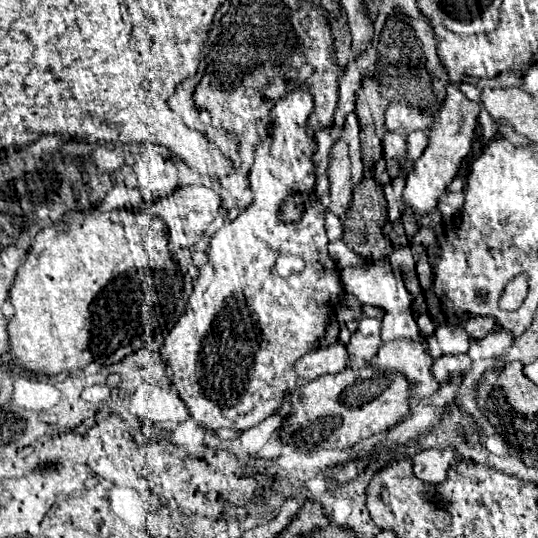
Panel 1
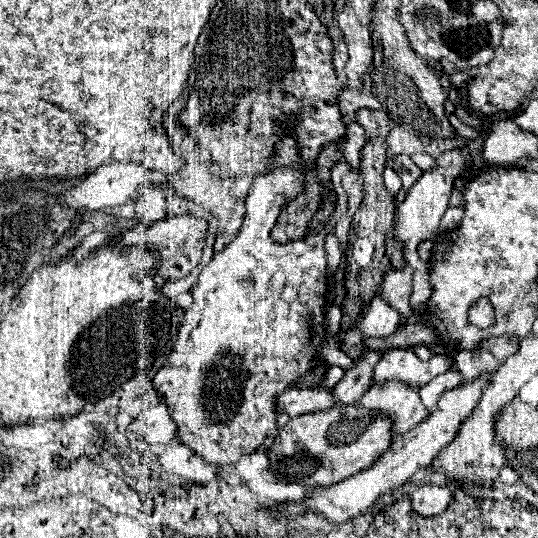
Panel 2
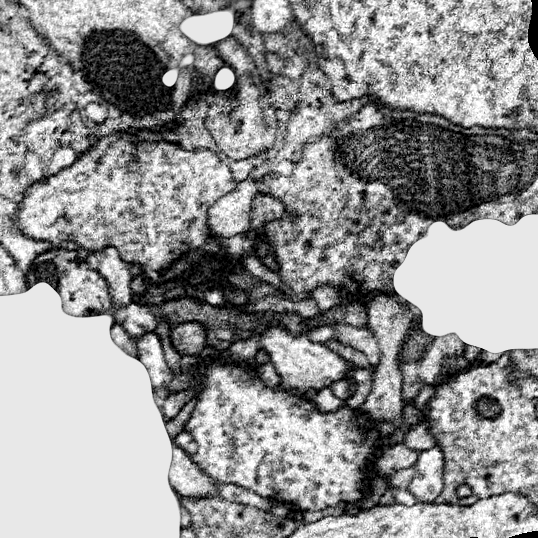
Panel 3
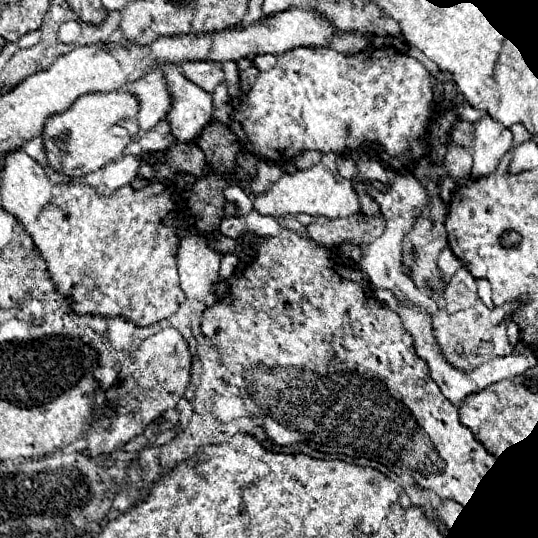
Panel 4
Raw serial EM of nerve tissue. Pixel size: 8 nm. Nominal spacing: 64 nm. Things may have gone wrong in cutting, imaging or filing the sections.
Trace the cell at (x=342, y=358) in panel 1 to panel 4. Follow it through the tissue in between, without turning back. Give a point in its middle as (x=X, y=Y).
(x=122, y=171)

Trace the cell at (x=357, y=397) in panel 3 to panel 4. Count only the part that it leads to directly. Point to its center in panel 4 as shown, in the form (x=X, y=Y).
(x=368, y=205)

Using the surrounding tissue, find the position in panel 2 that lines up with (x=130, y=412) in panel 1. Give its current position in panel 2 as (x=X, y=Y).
(x=129, y=439)

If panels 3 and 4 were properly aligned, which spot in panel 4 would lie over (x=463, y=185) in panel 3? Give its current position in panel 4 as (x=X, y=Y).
(x=389, y=415)

